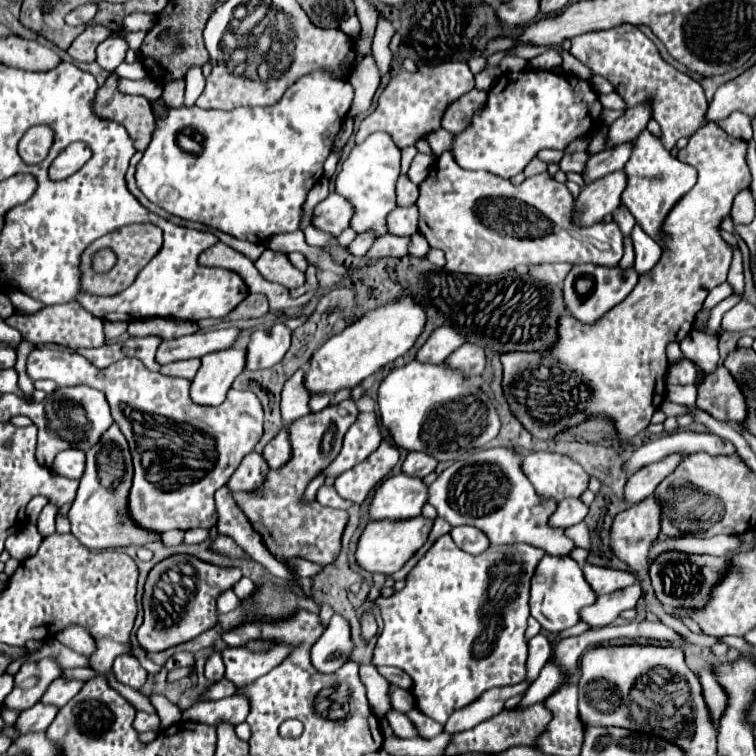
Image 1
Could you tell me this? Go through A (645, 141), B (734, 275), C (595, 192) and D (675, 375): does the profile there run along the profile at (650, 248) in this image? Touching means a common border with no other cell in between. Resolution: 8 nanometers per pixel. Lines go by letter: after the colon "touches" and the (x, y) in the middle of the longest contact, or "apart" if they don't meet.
A: touches (649, 236)
B: apart
C: apart
D: apart

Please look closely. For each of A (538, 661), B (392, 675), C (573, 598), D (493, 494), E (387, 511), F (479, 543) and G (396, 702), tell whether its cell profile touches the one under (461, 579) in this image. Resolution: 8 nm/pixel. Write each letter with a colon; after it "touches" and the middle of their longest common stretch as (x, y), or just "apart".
A: touches (526, 659)
B: touches (402, 670)
C: touches (530, 585)
D: touches (519, 544)
E: apart
F: touches (463, 550)
G: touches (412, 697)

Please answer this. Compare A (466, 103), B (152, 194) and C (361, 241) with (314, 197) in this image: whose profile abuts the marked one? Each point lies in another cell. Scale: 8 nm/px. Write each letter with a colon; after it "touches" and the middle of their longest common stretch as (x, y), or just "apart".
A: apart
B: touches (304, 202)
C: apart

